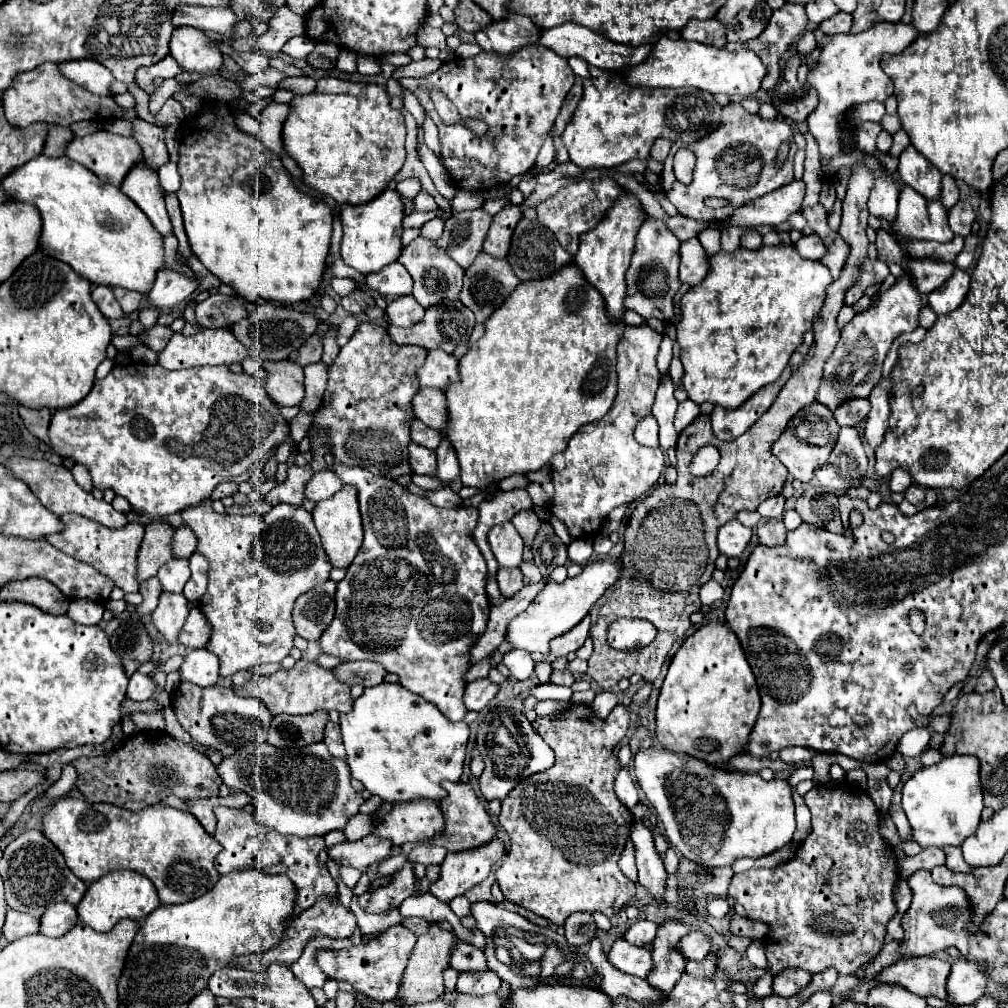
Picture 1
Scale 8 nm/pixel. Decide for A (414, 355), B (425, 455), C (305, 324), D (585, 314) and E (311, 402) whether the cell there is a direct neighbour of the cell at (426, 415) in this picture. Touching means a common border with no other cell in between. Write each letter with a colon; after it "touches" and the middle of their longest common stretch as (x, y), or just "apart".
A: touches (411, 403)
B: apart
C: apart
D: touches (445, 409)
E: apart

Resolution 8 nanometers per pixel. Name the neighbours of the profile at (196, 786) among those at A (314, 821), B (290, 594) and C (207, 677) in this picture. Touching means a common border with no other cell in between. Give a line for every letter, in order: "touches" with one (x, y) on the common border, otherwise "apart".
A: touches (219, 775)
B: apart
C: apart

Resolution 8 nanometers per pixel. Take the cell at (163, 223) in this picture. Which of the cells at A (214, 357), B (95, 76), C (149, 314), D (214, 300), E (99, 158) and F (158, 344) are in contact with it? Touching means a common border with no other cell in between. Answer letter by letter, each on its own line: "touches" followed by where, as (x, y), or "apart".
A: apart
B: apart
C: apart
D: apart
E: touches (129, 173)
F: apart

